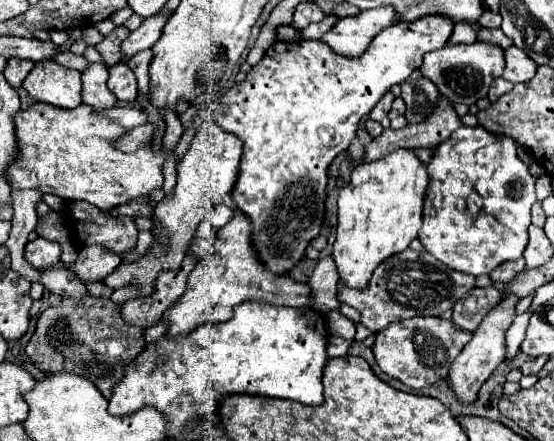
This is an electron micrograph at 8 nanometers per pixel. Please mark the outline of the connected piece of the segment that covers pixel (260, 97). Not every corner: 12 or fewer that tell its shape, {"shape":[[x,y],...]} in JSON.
{"shape":[[453,20],[353,60],[277,40],[215,102],[243,140],[231,200],[271,272],[305,256],[327,166]]}

